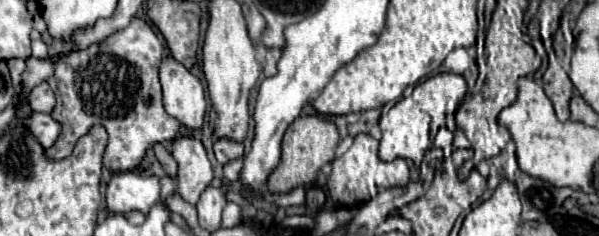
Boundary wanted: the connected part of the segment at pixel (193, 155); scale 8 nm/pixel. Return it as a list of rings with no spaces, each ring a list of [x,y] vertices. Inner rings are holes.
[[[184,135],[173,141],[171,153],[178,163],[178,175],[160,178],[160,195],[166,199],[168,195],[178,193],[190,205],[196,205],[202,191],[210,187],[214,179],[206,149],[200,139]]]

